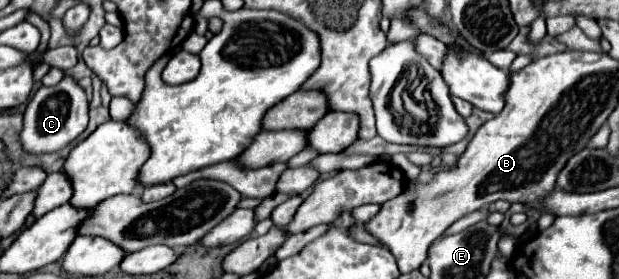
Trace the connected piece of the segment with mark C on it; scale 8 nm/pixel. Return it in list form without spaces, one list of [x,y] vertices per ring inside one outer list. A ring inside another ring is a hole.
[[[64,75],[64,79],[54,87],[40,87],[26,105],[24,129],[20,133],[22,145],[30,153],[50,153],[66,147],[74,141],[88,125],[88,99],[84,89],[76,79]]]

